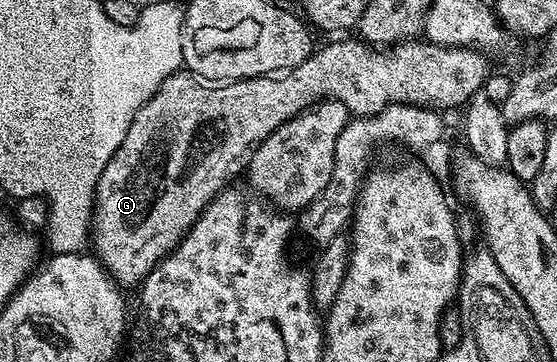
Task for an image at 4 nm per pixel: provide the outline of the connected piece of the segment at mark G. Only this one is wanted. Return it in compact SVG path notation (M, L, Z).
M349 37L336 38L339 39L336 43L327 43L320 51L319 48L312 50L311 56L305 61L301 61L301 65L291 68L286 73L276 73L272 76L261 75L257 79L237 79L228 82L226 85L208 85L190 73L176 73L170 75L160 85L157 93L153 93L153 97L149 97L149 101L145 101L145 105L141 105L141 109L135 114L133 121L129 125L129 133L125 133L125 141L121 141L121 145L113 153L113 157L109 161L109 165L105 167L95 190L95 209L93 212L93 247L95 243L95 248L93 248L93 254L107 268L112 279L119 284L120 288L128 289L127 287L131 286L134 288L136 285L142 284L143 278L185 238L187 230L198 221L199 214L207 210L207 206L211 204L211 200L232 181L238 180L235 179L238 175L240 178L246 172L247 163L253 157L256 149L261 145L261 141L265 141L265 137L269 137L269 133L273 133L273 129L285 125L285 121L289 121L294 115L301 113L307 107L311 107L315 103L321 103L324 99L336 99L338 103L345 105L348 112L355 117L376 115L378 111L394 103L408 103L414 107L429 107L432 109L459 106L459 108L462 108L472 96L482 92L483 83L489 74L489 68L487 68L488 56L479 49L472 49L470 47L442 47L436 43L426 41L396 43L393 47L380 49L363 42L358 37L352 37L352 39L345 38Z

